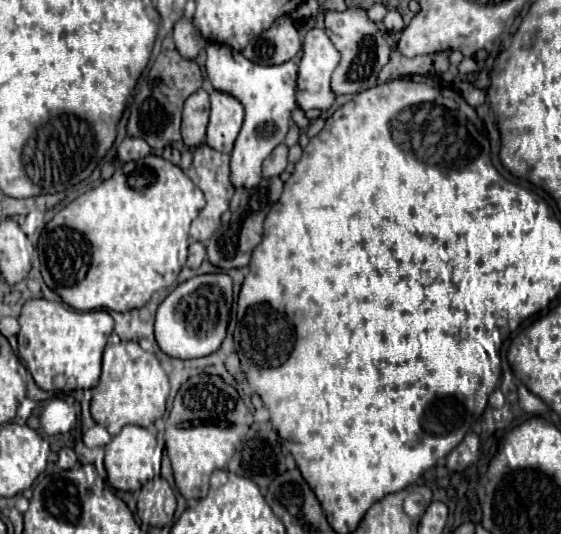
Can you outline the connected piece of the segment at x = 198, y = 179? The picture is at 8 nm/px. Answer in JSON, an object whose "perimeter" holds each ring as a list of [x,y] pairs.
{"perimeter":[[[200,144],[194,152],[192,152],[192,164],[190,170],[186,172],[190,176],[190,180],[204,192],[206,196],[206,208],[202,210],[202,214],[192,222],[194,228],[190,228],[190,238],[196,242],[206,244],[206,240],[212,236],[212,232],[218,228],[220,224],[220,216],[228,210],[230,198],[234,194],[234,186],[230,182],[230,156],[212,150],[206,144]]]}

